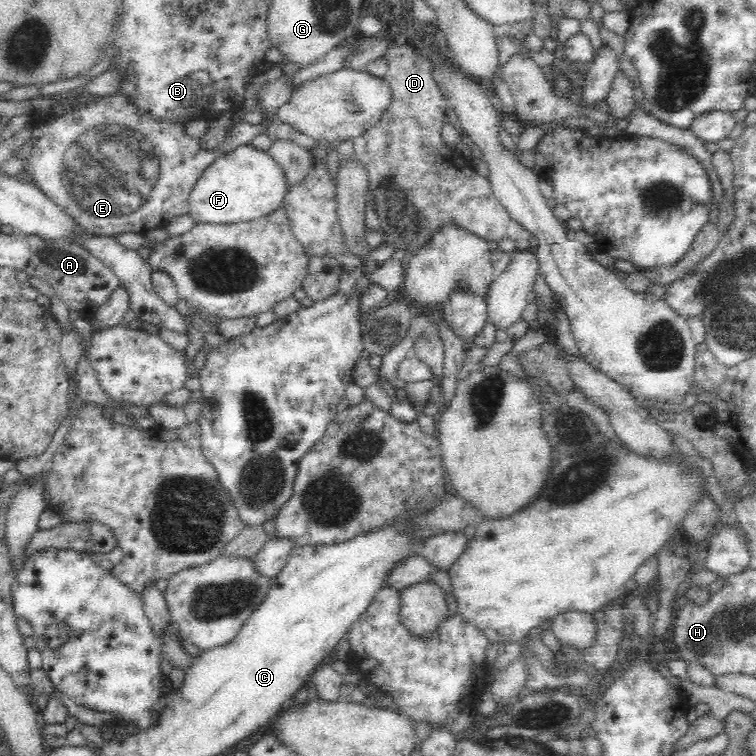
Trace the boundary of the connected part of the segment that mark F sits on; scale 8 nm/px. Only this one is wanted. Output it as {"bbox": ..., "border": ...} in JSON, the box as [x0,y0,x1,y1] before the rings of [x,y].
{"bbox":[187,145,287,223],"border":[[[250,145],[233,146],[199,175],[189,194],[187,214],[196,223],[229,223],[260,218],[283,204],[287,194],[282,169],[269,152]]]}

